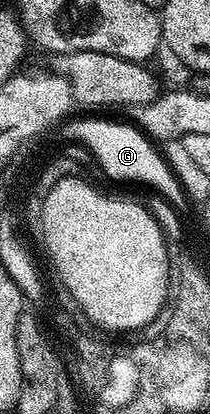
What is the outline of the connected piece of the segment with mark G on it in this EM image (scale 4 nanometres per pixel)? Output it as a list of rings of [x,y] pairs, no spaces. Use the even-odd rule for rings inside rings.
[[[90,117],[73,119],[61,126],[61,138],[86,147],[110,178],[150,185],[153,192],[168,200],[178,212],[183,212],[189,207],[190,201],[163,154],[137,126]]]

